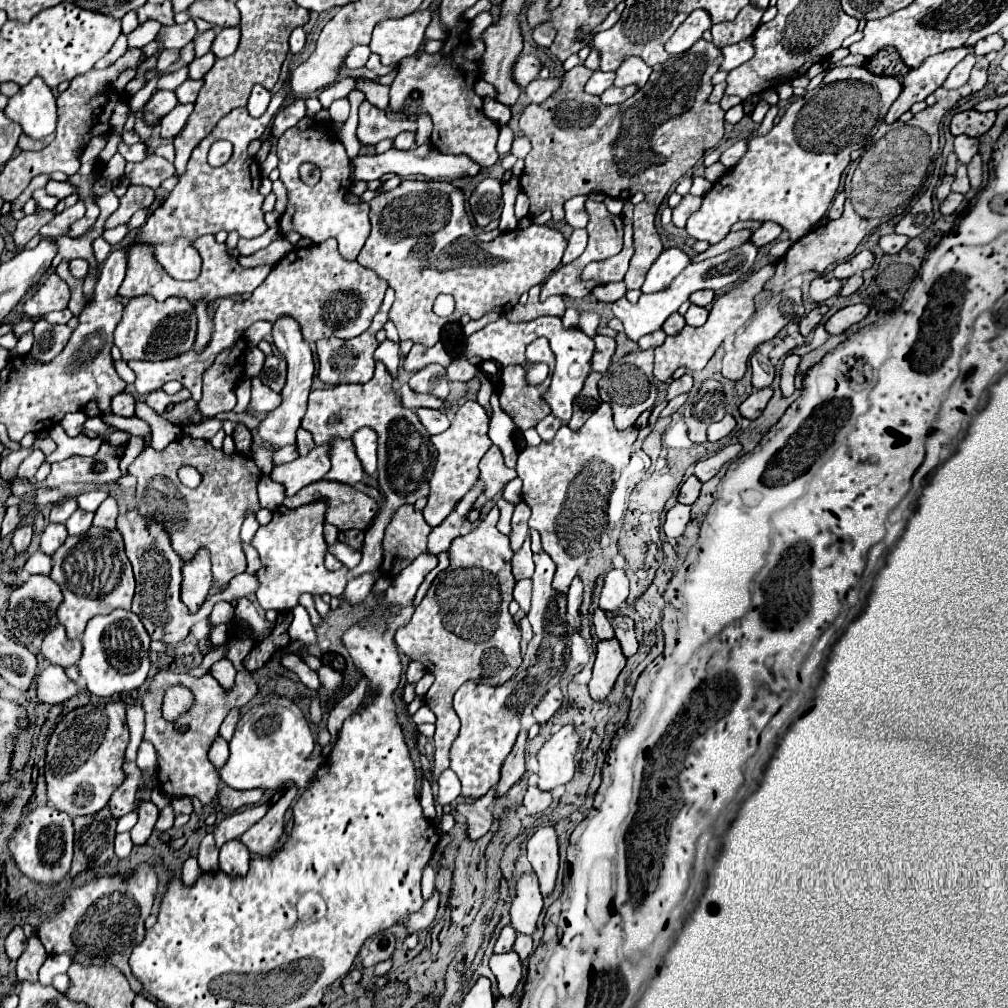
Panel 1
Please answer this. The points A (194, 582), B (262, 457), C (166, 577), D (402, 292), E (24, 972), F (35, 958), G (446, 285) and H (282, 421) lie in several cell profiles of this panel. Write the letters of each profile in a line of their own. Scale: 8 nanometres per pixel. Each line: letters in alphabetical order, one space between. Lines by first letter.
A
B
C
D G
E F
H

